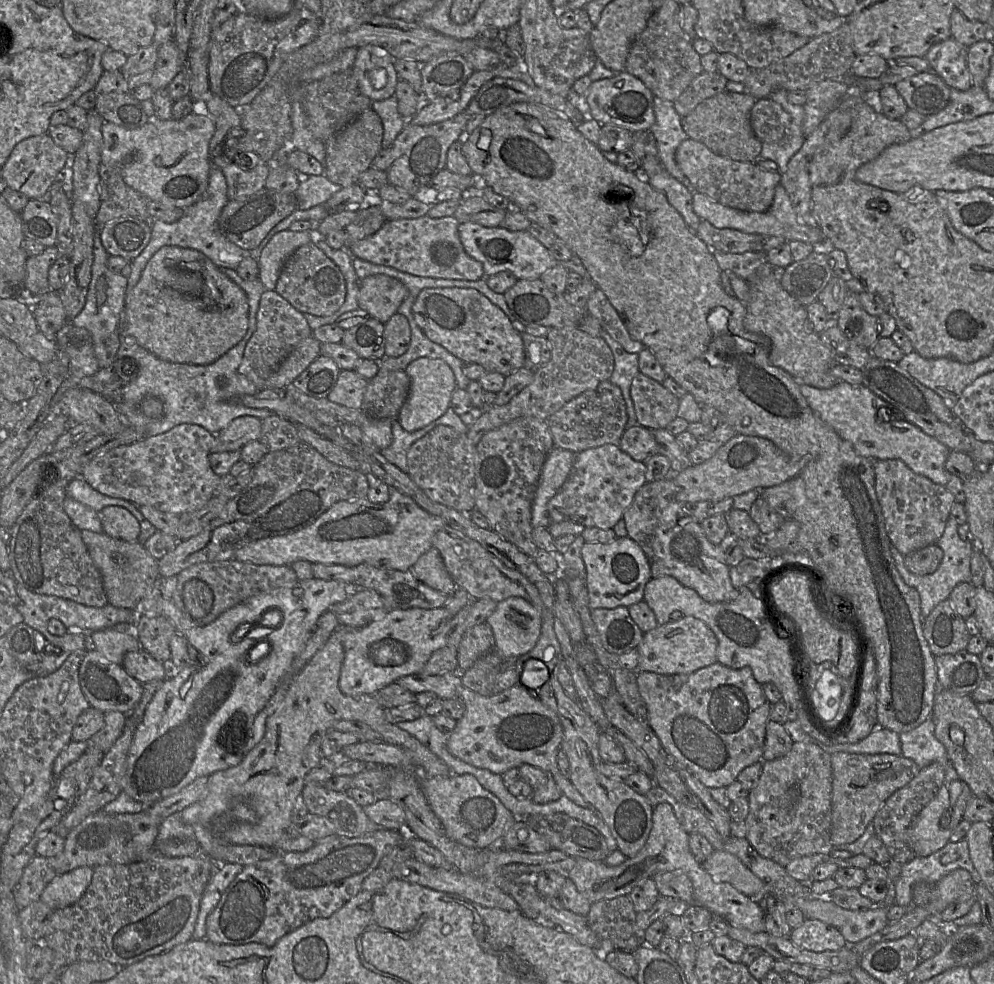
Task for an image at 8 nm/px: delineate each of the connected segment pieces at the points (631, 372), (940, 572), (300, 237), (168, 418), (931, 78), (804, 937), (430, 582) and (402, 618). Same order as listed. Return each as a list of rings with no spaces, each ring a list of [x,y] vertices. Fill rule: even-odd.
[[[604,330],[601,338],[609,345],[614,355],[614,370],[609,380],[620,387],[622,391],[627,407],[629,427],[639,425],[637,423],[633,400],[630,395],[632,380],[640,373],[639,355],[637,353],[627,352],[620,343]]]
[[[948,519],[945,530],[941,538],[935,545],[940,547],[943,551],[942,561],[937,570],[924,576],[918,576],[908,571],[904,564],[904,555],[901,554],[893,545],[891,553],[895,561],[897,570],[905,583],[916,589],[920,596],[921,616],[925,619],[931,611],[942,601],[948,600],[952,590],[960,583],[971,583],[971,559],[974,553],[974,546],[972,543],[964,542],[958,535],[958,525],[954,519]]]
[[[284,230],[276,233],[261,249],[257,262],[258,279],[267,290],[274,290],[281,270],[288,257],[299,247],[313,242],[312,231],[295,232]]]
[[[120,333],[117,357],[131,357],[138,363],[136,377],[122,388],[121,399],[114,404],[122,421],[141,432],[144,437],[165,433],[179,424],[195,424],[215,435],[238,417],[253,416],[263,420],[273,415],[266,409],[249,408],[232,402],[234,396],[254,395],[258,392],[256,386],[239,373],[244,349],[250,337],[244,336],[238,344],[211,364],[192,365],[164,361],[142,347],[134,338]],[[147,397],[156,397],[162,401],[164,406],[162,418],[148,418],[139,410],[139,402]]]
[[[933,71],[919,72],[894,85],[908,109],[929,116],[944,109],[951,88]]]
[[[806,919],[801,926],[792,930],[789,939],[797,948],[813,952],[838,951],[846,946],[851,946],[839,930],[815,919]]]
[[[433,546],[417,560],[410,571],[419,581],[444,594],[451,595],[458,588],[440,552]]]
[[[445,607],[391,609],[381,618],[342,635],[344,661],[339,688],[347,696],[374,695],[401,677],[420,673],[431,655],[445,647],[446,625],[451,615]]]

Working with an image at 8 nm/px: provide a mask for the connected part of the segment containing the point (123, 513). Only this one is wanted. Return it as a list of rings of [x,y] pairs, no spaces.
[[[109,506],[100,512],[100,516],[106,535],[127,542],[137,542],[140,523],[127,509]]]

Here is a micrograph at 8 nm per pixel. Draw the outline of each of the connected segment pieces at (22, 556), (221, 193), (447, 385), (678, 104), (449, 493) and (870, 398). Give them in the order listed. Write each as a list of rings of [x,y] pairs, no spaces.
[[[59,475],[56,480],[50,480],[47,488],[40,491],[27,504],[15,524],[8,529],[10,574],[17,584],[35,593],[69,599],[86,606],[103,607],[109,602],[103,587],[101,573],[88,552],[81,530],[73,524],[64,511],[64,501],[68,497],[67,486],[75,478],[80,477],[68,480]]]
[[[213,167],[208,182],[208,195],[184,208],[182,217],[172,223],[157,219],[152,222],[151,239],[146,248],[136,258],[130,261],[131,273],[127,277],[127,290],[130,291],[138,282],[149,259],[164,246],[191,248],[202,252],[221,269],[236,269],[240,262],[252,256],[250,250],[243,249],[229,241],[218,228],[218,218],[228,203],[227,184],[221,169]]]
[[[419,358],[404,371],[410,378],[410,389],[397,421],[404,430],[414,432],[437,420],[450,408],[451,396],[457,385],[452,369],[440,359]]]
[[[719,72],[701,73],[673,102],[676,112],[685,118],[701,102],[727,90],[727,83],[728,80]]]
[[[438,425],[412,444],[407,463],[407,474],[430,500],[466,514],[475,509],[476,447],[466,434]]]
[[[839,381],[826,389],[800,384],[800,391],[814,414],[841,438],[851,442],[860,455],[875,461],[899,459],[913,472],[935,484],[945,486],[949,481],[952,474],[946,469],[945,463],[951,450],[916,425],[902,420],[896,407],[868,388]]]

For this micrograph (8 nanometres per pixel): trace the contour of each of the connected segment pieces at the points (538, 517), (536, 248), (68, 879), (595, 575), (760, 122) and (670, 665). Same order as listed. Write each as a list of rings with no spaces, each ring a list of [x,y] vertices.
[[[554,447],[549,453],[539,478],[531,506],[531,525],[533,528],[548,527],[547,504],[557,494],[567,479],[576,453]]]
[[[463,222],[459,224],[458,232],[466,253],[482,263],[485,277],[503,271],[510,272],[517,279],[540,279],[544,272],[558,264],[547,248],[528,230],[509,231],[502,227],[484,227],[473,222]]]
[[[94,867],[76,868],[54,878],[44,889],[41,900],[53,910],[76,903],[91,883]]]
[[[629,537],[616,538],[610,543],[587,543],[581,549],[588,592],[588,607],[614,609],[629,607],[643,601],[645,585],[652,579],[650,565],[641,547]]]
[[[769,98],[756,101],[750,112],[750,124],[762,142],[778,143],[789,135],[799,135],[801,125],[794,122],[782,106]]]
[[[692,616],[658,625],[644,633],[636,651],[639,654],[638,670],[661,675],[689,674],[718,662],[715,634],[703,621]]]

